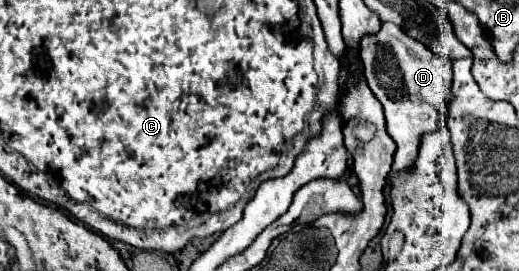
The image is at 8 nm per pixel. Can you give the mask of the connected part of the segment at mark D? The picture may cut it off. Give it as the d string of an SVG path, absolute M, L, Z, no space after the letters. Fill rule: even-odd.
M382 24L378 34L364 38L360 54L368 88L382 104L386 114L386 130L398 146L392 172L408 172L416 164L422 136L444 126L448 120L448 106L452 98L452 64L440 56L432 56L424 44L410 40L410 36L404 36L404 32L392 24Z

